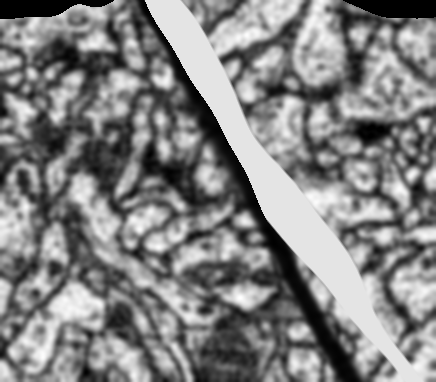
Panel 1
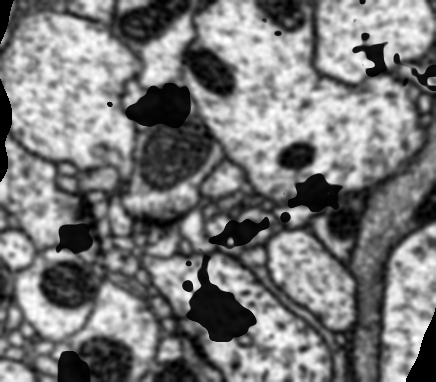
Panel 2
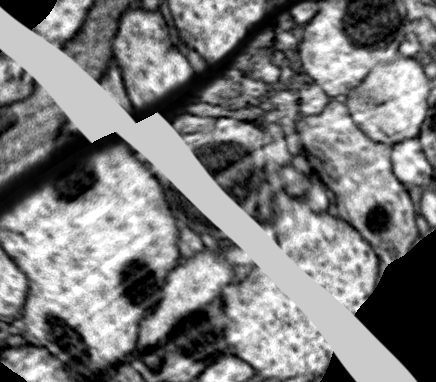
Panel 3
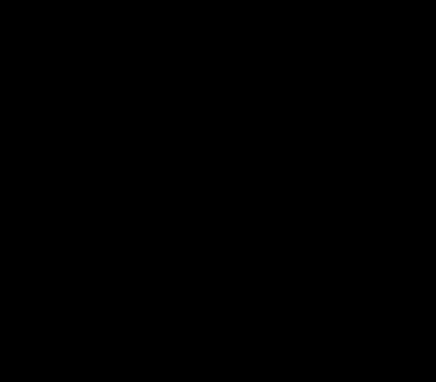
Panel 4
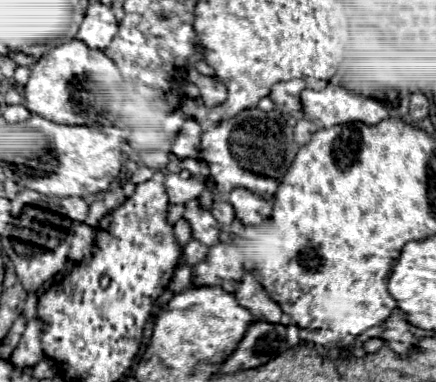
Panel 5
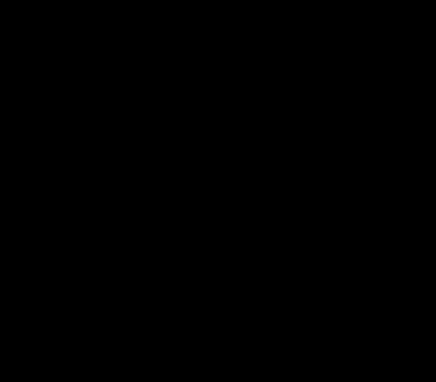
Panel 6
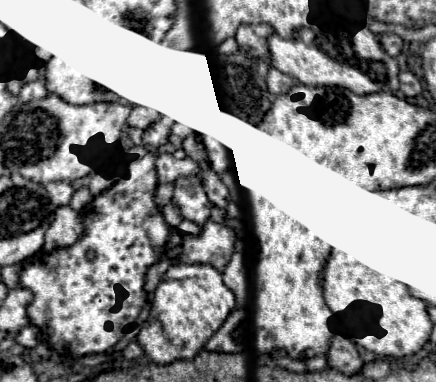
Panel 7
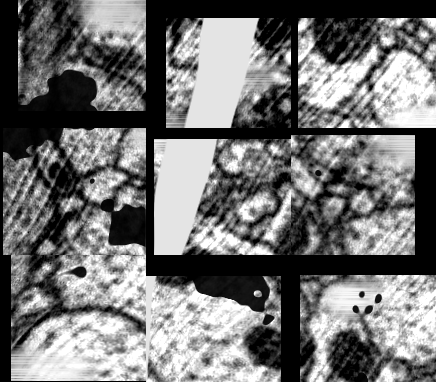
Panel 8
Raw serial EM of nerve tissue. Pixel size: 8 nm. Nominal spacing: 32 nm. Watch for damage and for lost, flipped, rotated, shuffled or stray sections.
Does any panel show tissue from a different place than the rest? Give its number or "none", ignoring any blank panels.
1

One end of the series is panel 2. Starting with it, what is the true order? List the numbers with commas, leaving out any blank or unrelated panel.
2, 5, 7, 3, 8

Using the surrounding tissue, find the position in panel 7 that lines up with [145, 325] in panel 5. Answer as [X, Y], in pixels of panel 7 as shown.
[143, 292]

